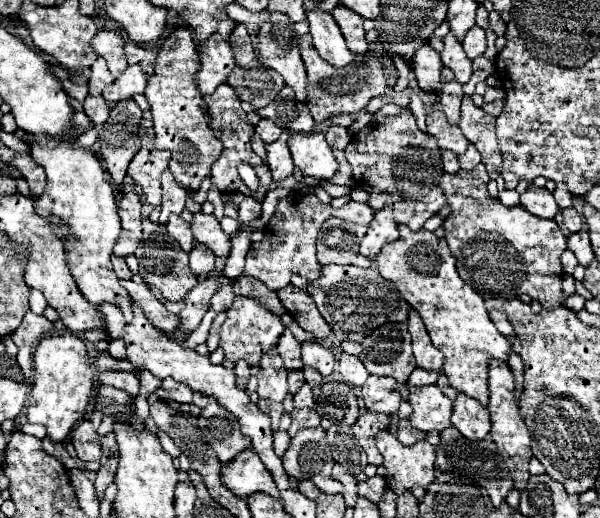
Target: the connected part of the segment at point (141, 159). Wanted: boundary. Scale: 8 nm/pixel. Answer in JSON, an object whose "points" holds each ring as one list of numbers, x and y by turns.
{"points":[[140,130,142,148,136,152,128,166,128,174,136,184,142,186,146,202,152,206,160,206,160,174,168,168,170,152,158,150,154,146,154,132]]}

